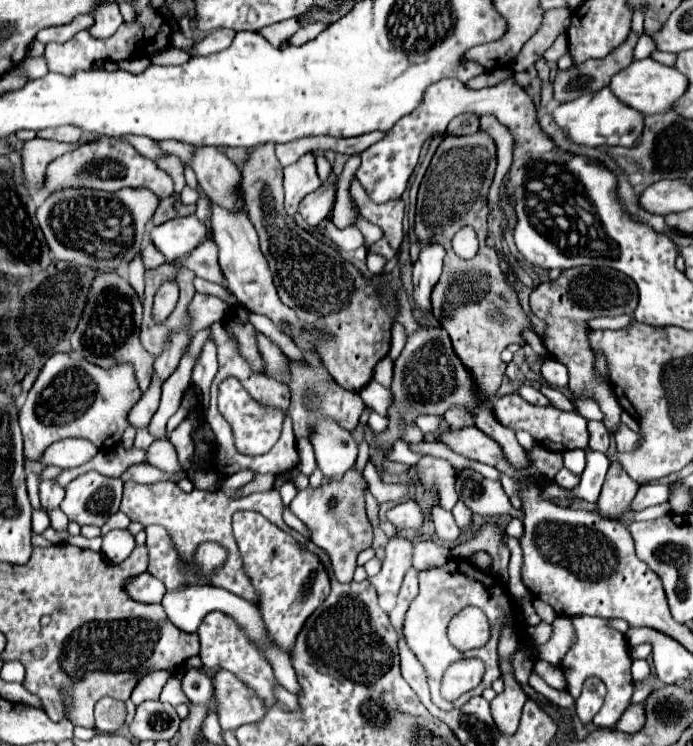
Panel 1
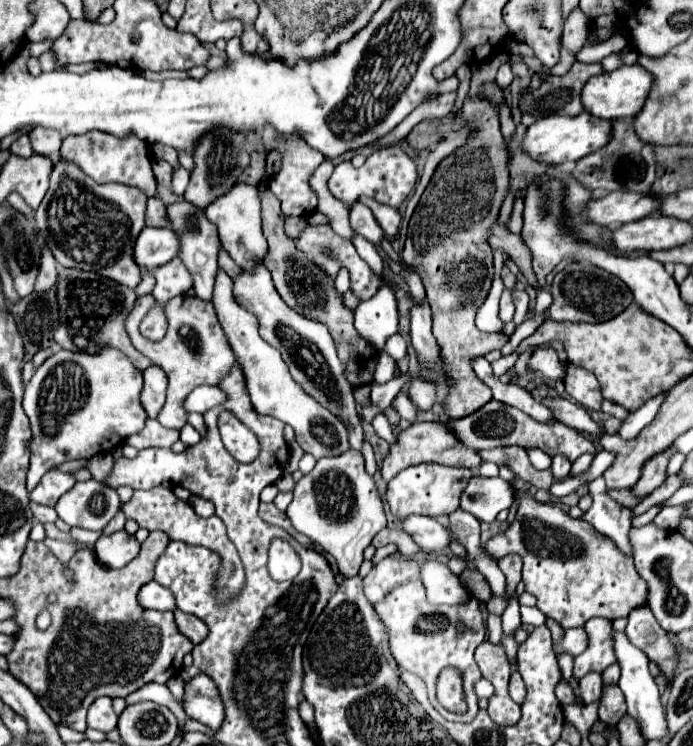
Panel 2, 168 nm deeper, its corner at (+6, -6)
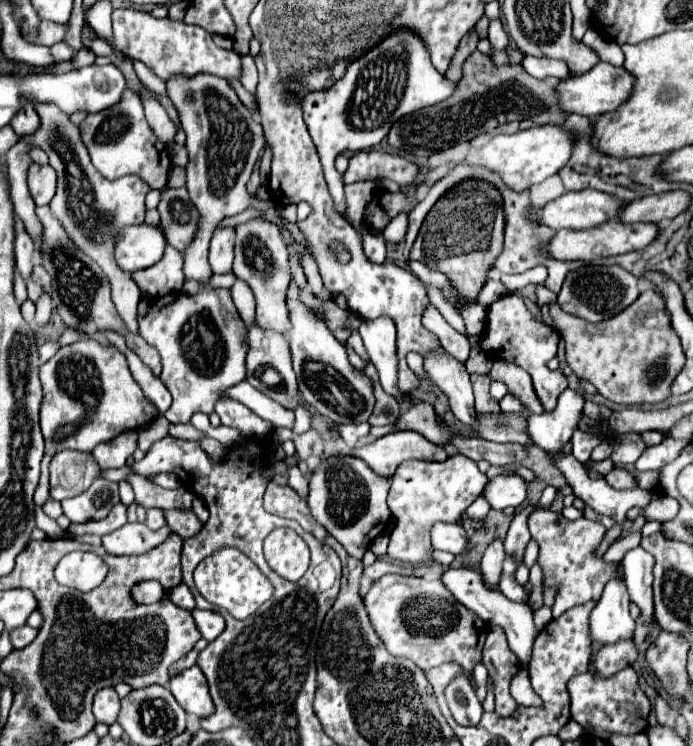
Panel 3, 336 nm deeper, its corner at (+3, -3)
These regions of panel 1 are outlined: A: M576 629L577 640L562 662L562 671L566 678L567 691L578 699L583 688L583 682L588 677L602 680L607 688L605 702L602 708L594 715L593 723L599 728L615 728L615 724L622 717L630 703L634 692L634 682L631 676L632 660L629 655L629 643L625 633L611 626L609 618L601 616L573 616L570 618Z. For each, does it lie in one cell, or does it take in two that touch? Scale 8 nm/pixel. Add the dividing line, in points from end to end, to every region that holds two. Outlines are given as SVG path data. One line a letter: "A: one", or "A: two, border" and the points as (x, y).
A: one

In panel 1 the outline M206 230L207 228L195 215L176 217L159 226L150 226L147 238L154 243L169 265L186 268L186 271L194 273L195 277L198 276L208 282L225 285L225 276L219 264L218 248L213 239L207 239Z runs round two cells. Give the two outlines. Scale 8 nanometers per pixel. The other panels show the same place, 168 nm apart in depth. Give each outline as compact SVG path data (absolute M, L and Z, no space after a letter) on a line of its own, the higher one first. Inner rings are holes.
M195 216L176 217L159 226L148 228L147 238L166 258L165 262L182 259L207 239L207 228Z
M204 239L190 254L182 259L173 260L169 265L176 268L186 268L186 271L195 274L195 277L203 278L208 282L225 285L219 264L219 251L213 239Z

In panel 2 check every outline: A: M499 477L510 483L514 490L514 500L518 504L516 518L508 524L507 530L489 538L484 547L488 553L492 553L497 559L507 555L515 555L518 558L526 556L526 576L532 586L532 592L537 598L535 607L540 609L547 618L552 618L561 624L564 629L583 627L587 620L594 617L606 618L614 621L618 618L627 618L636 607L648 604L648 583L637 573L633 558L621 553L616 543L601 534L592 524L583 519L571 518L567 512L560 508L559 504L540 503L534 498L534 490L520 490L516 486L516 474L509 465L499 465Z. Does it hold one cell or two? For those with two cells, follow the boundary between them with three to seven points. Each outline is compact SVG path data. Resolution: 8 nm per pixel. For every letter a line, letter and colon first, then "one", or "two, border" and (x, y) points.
A: one

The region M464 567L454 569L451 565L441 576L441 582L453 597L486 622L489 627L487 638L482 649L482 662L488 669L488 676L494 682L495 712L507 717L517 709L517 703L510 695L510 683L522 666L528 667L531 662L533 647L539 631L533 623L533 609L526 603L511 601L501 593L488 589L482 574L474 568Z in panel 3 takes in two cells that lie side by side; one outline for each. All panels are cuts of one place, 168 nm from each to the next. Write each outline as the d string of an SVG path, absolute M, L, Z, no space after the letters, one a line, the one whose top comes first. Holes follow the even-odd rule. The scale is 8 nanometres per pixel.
M463 564L463 566L459 567L459 569L454 569L455 565L446 568L441 576L441 582L459 603L475 612L483 622L486 622L489 626L501 627L507 637L511 651L517 655L522 666L528 667L531 662L535 641L539 636L539 631L535 623L533 623L534 610L527 605L527 602L511 601L501 591L488 589L479 571L469 568L466 564Z
M489 627L482 649L482 662L488 669L488 676L494 682L494 711L502 717L507 717L517 709L518 704L510 695L510 683L522 664L517 655L511 651L501 627Z

